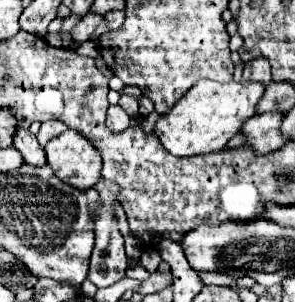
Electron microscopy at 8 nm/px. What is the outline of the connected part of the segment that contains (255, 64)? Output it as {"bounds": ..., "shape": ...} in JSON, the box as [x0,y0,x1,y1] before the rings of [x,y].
{"bounds":[242,57,272,83],"shape":[[[256,57],[252,61],[246,63],[244,67],[244,73],[242,73],[242,79],[246,81],[260,81],[260,83],[270,83],[272,77],[270,77],[270,63],[266,57]]]}

